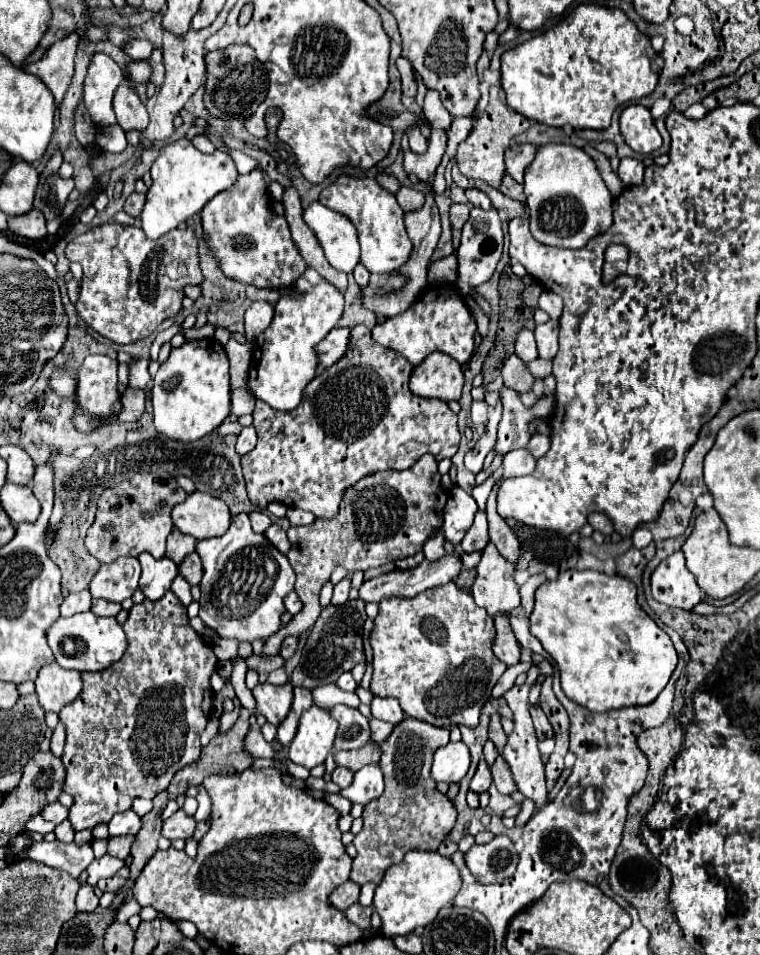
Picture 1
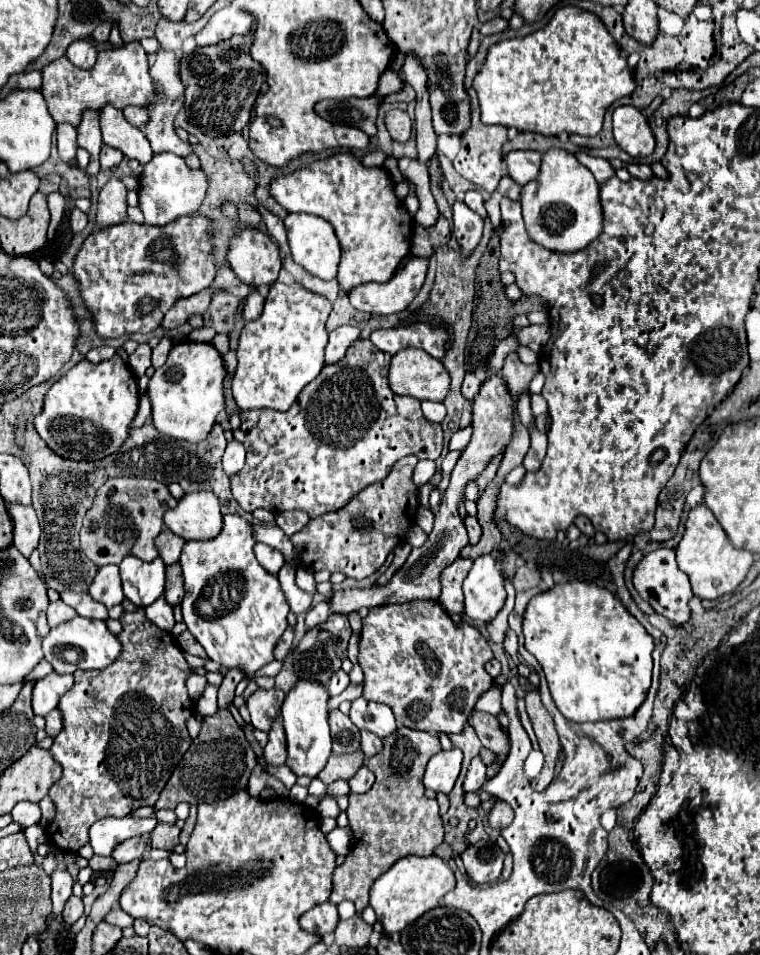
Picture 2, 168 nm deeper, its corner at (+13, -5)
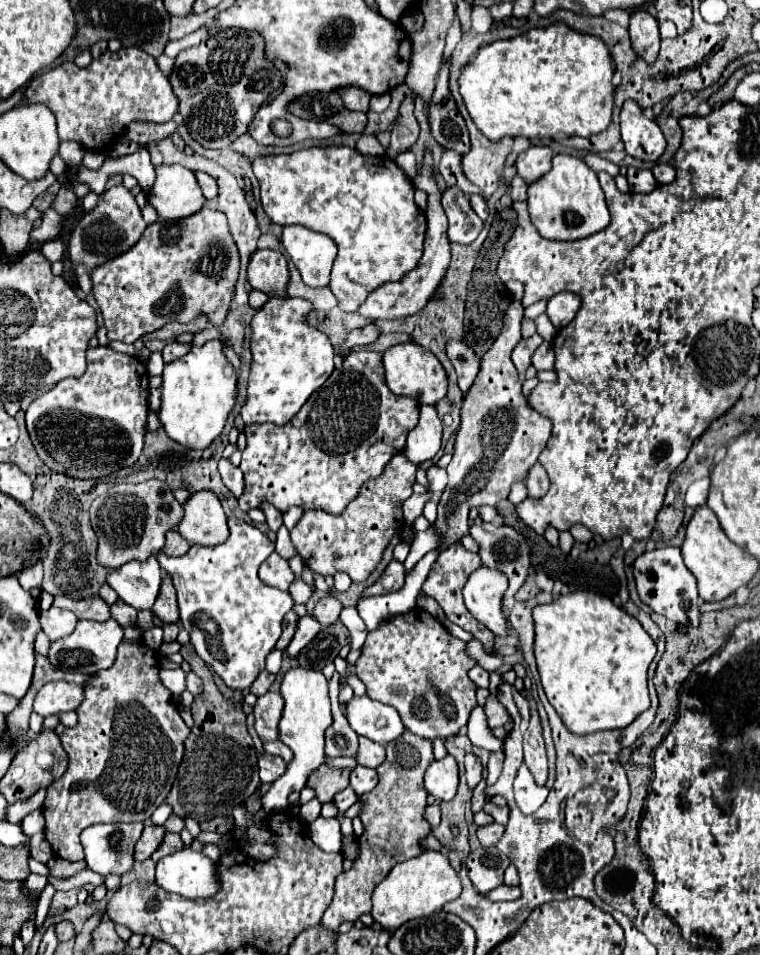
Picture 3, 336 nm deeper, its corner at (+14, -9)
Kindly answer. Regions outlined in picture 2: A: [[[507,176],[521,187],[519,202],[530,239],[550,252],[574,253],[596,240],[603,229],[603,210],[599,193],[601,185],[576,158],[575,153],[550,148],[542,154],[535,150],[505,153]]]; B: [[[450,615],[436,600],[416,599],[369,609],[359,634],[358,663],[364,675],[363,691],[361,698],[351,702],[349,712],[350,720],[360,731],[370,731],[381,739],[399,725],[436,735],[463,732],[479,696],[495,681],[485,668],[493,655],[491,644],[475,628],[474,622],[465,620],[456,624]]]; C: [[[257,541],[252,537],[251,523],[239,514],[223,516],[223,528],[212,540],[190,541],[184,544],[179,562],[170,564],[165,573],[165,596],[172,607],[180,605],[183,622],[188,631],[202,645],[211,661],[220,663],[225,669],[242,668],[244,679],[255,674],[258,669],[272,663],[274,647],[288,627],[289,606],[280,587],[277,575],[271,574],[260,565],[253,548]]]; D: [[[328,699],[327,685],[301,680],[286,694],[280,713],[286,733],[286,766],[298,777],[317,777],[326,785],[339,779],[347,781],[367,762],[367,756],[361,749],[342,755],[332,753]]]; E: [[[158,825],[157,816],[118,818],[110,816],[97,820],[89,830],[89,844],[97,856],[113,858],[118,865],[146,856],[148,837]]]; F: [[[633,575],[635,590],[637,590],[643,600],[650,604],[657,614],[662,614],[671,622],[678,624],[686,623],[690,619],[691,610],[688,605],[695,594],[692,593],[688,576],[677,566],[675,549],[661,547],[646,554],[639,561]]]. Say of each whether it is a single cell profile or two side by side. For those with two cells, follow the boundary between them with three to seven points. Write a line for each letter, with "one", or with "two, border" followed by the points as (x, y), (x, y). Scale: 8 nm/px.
A: two, border (542, 154), (537, 175), (520, 186)
B: two, border (361, 697), (370, 701), (385, 703), (391, 710), (398, 725)
C: two, border (179, 562), (184, 588), (184, 594), (179, 604)
D: two, border (332, 754), (327, 758), (317, 777)
E: two, border (147, 838), (135, 835), (123, 839), (112, 850), (111, 856)
F: one

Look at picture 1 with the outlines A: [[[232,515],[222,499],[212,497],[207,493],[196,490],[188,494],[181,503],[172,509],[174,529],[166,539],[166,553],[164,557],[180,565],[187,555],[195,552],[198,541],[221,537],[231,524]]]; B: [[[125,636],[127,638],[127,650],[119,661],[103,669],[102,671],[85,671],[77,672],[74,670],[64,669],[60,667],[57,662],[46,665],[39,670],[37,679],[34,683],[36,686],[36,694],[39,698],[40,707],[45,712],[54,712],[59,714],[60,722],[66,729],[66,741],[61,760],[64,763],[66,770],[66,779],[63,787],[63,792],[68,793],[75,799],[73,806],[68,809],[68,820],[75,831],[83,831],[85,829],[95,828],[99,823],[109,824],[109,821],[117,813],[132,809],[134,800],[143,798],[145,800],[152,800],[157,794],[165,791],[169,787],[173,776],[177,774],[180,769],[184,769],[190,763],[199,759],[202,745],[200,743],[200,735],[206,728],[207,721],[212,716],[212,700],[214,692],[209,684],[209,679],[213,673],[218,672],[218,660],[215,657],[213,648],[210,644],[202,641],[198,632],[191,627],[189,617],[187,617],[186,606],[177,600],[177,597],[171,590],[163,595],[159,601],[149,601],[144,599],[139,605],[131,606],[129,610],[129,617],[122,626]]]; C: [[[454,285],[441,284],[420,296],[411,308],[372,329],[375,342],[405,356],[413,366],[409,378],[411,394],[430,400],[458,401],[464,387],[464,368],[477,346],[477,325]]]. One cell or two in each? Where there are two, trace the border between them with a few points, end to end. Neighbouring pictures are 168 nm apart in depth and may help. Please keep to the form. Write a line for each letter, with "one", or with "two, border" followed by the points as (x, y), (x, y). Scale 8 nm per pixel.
A: two, border (174, 528), (176, 527), (198, 540)
B: two, border (82, 672), (80, 692), (59, 713)
C: two, border (462, 365), (446, 352), (433, 350), (421, 362), (413, 366)

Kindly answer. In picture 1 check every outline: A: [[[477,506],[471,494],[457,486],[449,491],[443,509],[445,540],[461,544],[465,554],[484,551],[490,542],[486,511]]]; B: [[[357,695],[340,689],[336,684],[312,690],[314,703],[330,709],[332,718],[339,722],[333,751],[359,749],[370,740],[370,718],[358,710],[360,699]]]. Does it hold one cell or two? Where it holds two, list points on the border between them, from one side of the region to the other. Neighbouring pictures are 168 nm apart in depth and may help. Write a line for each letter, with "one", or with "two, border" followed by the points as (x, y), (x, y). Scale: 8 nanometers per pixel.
A: two, border (478, 509), (474, 513), (473, 520), (462, 536), (460, 543)
B: two, border (357, 708), (340, 703), (330, 710)

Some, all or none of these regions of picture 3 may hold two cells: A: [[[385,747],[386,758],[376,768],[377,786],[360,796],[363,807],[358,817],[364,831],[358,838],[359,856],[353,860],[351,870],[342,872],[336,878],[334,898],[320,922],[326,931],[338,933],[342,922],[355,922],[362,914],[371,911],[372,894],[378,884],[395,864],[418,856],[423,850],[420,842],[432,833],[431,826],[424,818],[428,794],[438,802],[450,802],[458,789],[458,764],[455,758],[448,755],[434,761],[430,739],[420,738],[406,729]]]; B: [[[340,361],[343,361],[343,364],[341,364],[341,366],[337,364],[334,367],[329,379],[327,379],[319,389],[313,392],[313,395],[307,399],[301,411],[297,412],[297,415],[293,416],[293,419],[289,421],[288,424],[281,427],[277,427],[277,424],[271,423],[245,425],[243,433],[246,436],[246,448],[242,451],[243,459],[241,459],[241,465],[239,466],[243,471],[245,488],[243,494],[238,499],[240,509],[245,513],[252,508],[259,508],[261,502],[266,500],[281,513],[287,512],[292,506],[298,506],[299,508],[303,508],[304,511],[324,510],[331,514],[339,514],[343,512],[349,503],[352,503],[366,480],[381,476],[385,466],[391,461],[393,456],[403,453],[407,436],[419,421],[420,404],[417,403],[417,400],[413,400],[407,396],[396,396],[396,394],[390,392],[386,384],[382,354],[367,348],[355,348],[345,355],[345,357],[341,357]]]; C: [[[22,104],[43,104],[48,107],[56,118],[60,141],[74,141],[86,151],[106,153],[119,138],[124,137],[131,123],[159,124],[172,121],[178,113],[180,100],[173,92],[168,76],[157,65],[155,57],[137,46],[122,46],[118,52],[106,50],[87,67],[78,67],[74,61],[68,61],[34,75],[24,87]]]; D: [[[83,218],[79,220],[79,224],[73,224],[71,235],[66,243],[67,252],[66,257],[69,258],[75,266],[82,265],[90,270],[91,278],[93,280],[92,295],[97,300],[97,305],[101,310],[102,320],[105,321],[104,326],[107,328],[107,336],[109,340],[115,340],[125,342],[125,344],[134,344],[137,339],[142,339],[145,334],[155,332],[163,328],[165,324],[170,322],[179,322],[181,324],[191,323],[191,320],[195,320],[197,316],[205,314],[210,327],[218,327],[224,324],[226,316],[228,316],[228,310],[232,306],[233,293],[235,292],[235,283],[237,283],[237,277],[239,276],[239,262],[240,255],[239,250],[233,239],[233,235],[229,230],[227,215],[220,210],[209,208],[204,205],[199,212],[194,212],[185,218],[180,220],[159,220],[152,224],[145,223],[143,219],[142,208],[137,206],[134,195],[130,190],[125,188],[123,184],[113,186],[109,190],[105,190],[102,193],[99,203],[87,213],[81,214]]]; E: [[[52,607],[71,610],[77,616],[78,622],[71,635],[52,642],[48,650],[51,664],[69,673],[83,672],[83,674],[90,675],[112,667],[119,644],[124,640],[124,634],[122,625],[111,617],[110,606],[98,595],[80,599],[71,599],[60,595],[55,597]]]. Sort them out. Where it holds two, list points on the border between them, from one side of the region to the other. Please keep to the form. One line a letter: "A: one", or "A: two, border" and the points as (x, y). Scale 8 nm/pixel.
A: two, border (434, 761), (426, 768), (423, 775), (423, 784), (428, 793)
B: one
C: one
D: two, border (148, 224), (143, 234), (131, 247), (90, 271)
E: two, border (112, 617), (102, 621), (78, 619)

